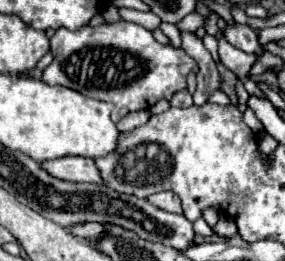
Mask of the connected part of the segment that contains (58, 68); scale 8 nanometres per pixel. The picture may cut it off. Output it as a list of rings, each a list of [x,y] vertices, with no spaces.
[[[120,20],[116,24],[102,24],[102,26],[84,26],[82,30],[68,30],[68,28],[60,28],[56,30],[56,34],[50,38],[50,52],[54,56],[52,64],[48,68],[44,68],[42,72],[42,80],[46,84],[60,84],[66,88],[72,88],[76,92],[84,92],[86,96],[92,96],[96,100],[104,100],[112,104],[112,120],[118,122],[122,116],[136,112],[136,110],[144,110],[154,106],[158,100],[166,98],[170,100],[176,92],[184,90],[186,86],[186,76],[188,72],[196,72],[196,62],[180,48],[172,48],[172,46],[162,46],[154,40],[152,32],[148,32],[146,28]]]

